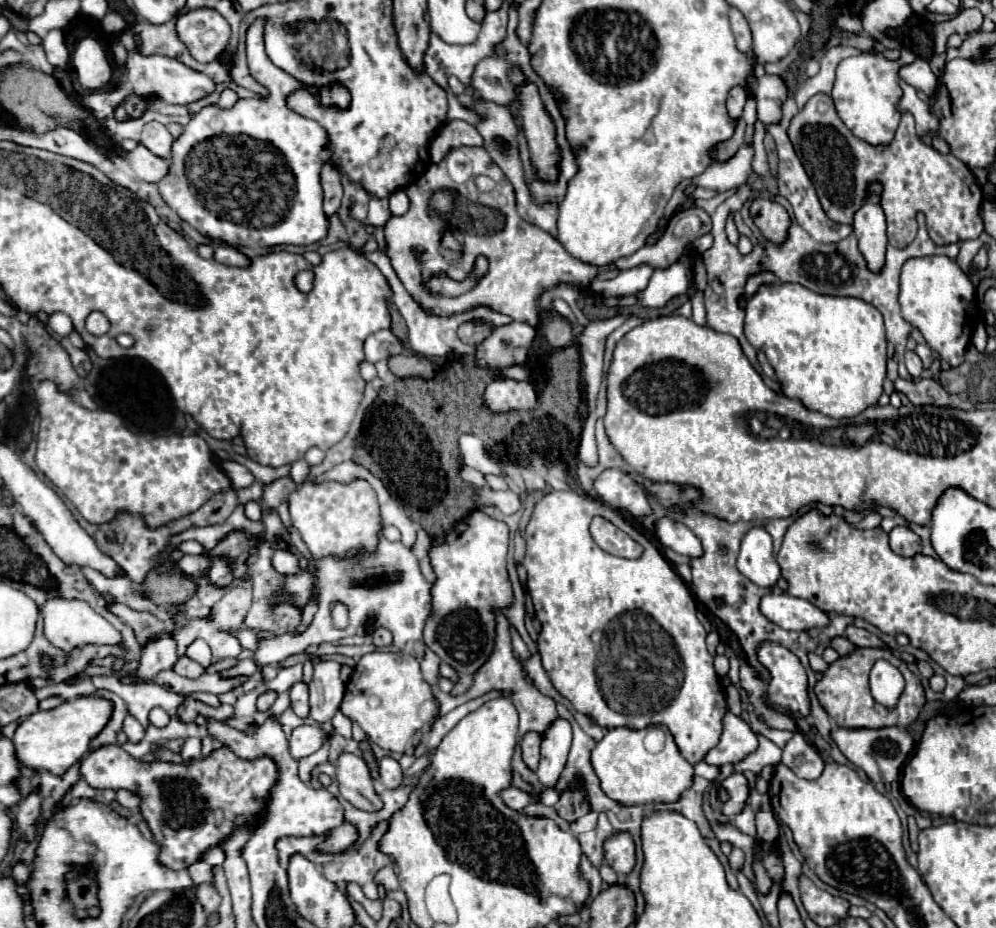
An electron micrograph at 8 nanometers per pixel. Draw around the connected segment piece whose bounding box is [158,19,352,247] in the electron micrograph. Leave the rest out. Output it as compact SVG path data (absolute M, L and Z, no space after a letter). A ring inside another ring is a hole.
M256 19L248 27L246 53L252 77L268 87L266 99L240 99L230 109L220 109L218 105L208 105L192 115L190 123L184 127L184 133L174 141L172 161L168 175L158 183L162 199L178 213L182 221L192 225L204 237L214 241L224 241L228 245L244 247L274 247L274 245L312 245L326 237L328 217L322 211L322 187L320 187L320 169L330 157L330 151L324 149L326 133L324 129L300 115L296 115L286 105L286 97L297 89L306 89L312 95L320 97L324 107L350 107L350 91L342 83L334 81L330 87L302 87L298 79L276 67L264 51L264 25L266 19ZM308 227L314 227L314 235L306 237Z

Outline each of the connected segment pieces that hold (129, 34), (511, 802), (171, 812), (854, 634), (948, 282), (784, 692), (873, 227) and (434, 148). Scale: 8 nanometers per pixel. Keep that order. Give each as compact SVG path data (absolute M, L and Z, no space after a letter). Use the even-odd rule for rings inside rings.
M131 30L126 31L121 36L121 42L128 53L126 67L128 67L128 77L132 83L132 93L136 93L138 97L152 99L152 103L160 101L160 103L188 105L188 103L198 101L214 91L214 81L208 75L202 75L200 71L186 67L178 59L170 59L170 57L162 57L162 55L150 55L150 57L138 55L134 49L134 40L134 34Z
M516 787L502 789L502 791L500 791L500 799L502 799L510 809L514 809L514 811L520 811L520 809L524 809L526 805L530 805L530 803L536 801L536 797L524 793L524 791L516 789Z
M106 745L88 753L88 757L82 761L80 771L90 787L126 789L140 797L140 813L148 823L154 841L160 845L158 861L174 871L186 869L192 863L200 861L208 849L218 847L224 839L232 835L236 827L256 827L266 811L270 791L278 781L278 767L270 757L240 759L226 745L212 751L206 757L192 759L188 763L166 763L166 761L144 763L128 755L120 745Z
M854 625L846 627L846 637L848 637L856 647L884 647L884 643L882 643L876 635L868 633L866 629L858 629L858 627L854 627Z
M946 255L908 259L900 273L900 307L902 317L924 335L926 345L932 351L936 351L952 367L964 361L964 353L970 345L978 319L978 305L974 283L954 259Z
M764 643L758 649L758 659L772 673L772 681L768 685L770 705L782 713L806 717L810 713L808 683L798 657L782 645Z
M880 185L870 187L870 195L864 207L854 215L854 235L858 239L858 247L866 259L870 271L878 273L884 267L886 255L886 217L882 207L878 205L878 191Z
M458 119L446 121L446 125L438 129L438 133L434 135L430 143L430 159L432 163L440 163L444 155L454 147L462 147L462 145L480 147L482 143L484 143L482 135L476 131L474 125L466 121L458 121Z

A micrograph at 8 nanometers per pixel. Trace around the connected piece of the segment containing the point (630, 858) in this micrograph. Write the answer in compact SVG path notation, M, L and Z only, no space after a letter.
M616 833L614 837L604 841L604 863L610 865L618 875L628 875L634 867L636 853L634 841L628 833Z

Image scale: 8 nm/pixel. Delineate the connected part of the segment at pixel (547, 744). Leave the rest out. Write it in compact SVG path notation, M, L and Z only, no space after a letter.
M556 719L556 723L544 735L540 767L536 771L536 775L542 783L538 801L546 807L552 807L560 797L560 793L556 791L556 783L558 783L558 775L566 767L570 743L572 743L572 729L570 729L568 721Z

